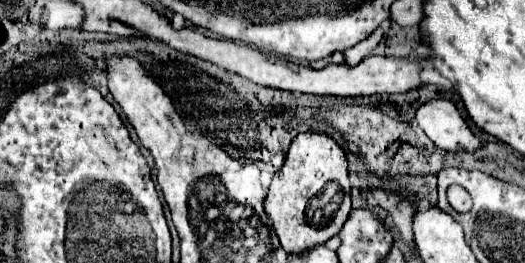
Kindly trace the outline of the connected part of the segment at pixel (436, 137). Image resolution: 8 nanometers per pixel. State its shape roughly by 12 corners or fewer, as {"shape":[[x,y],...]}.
{"shape":[[448,99],[420,105],[416,123],[444,151],[482,147]]}

